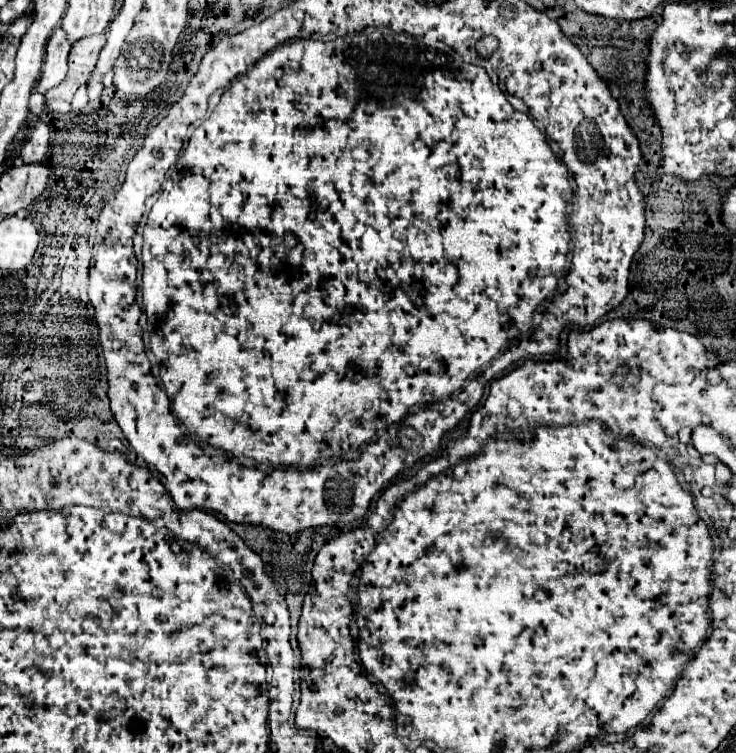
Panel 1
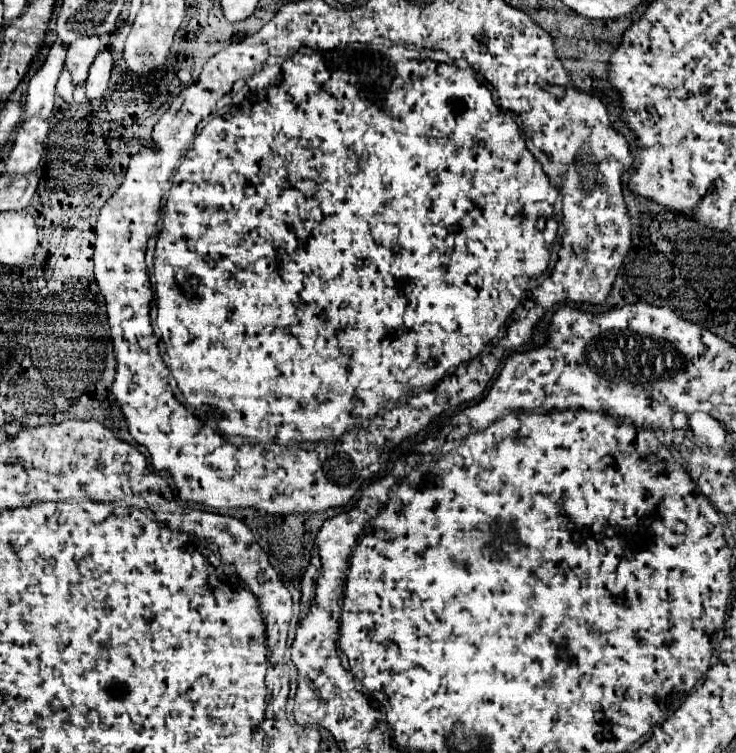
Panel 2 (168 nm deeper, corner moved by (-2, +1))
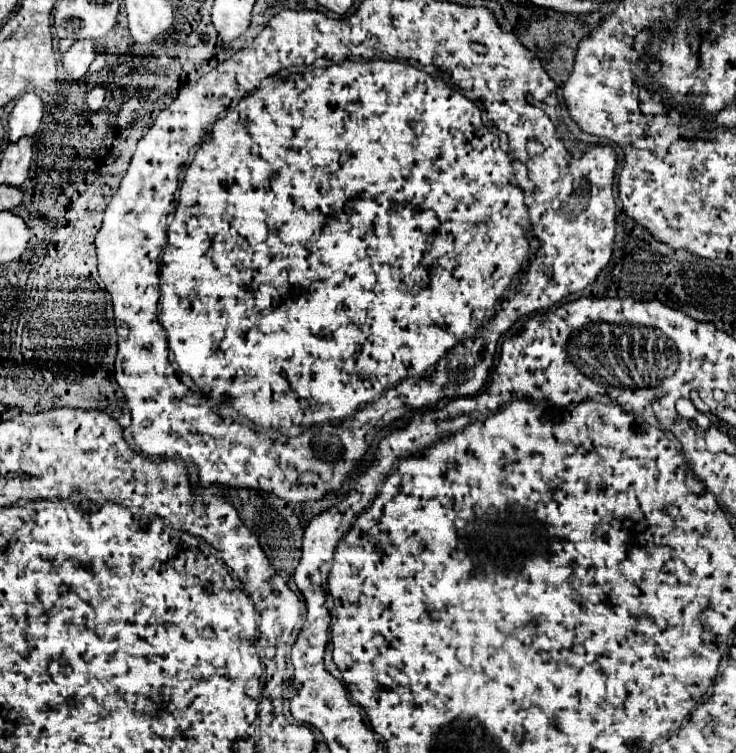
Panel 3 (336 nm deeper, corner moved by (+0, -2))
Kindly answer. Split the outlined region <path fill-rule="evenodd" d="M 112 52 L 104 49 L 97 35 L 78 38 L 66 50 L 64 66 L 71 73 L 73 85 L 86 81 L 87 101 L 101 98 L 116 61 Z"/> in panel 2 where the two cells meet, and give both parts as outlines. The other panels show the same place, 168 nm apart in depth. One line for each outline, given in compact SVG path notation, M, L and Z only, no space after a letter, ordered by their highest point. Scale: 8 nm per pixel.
M97 35L78 38L69 45L66 50L64 66L71 73L74 86L81 85L86 81L90 66L93 65L95 57L100 55L103 50L105 49Z
M105 49L95 57L93 65L90 66L88 77L86 78L87 101L103 96L103 92L105 92L105 88L109 84L109 76L112 76L113 67L116 65L116 61L113 62L111 57L114 58L112 52Z

